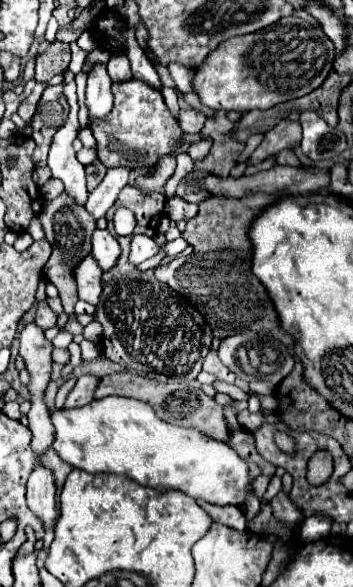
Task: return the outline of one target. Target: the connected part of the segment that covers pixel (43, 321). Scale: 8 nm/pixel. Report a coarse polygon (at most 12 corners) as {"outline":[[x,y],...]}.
{"outline":[[47,301],[39,303],[35,323],[43,331],[55,327],[57,315]]}

